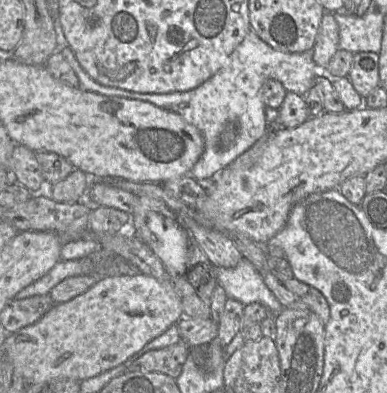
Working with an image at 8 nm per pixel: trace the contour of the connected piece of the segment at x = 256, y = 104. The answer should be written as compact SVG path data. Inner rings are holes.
M253 30L251 33L248 31L243 41L212 77L186 92L144 94L103 86L84 71L70 46L65 44L59 50L76 73L79 89L107 97L148 102L180 115L186 122L195 126L204 140L203 153L190 172L197 181L215 177L263 136L267 130L264 113L266 106L262 100L262 86L266 80L275 79L287 92L304 97L314 85L316 76L330 77L325 70L320 70L315 65L312 50L300 53L275 50L262 41Z

